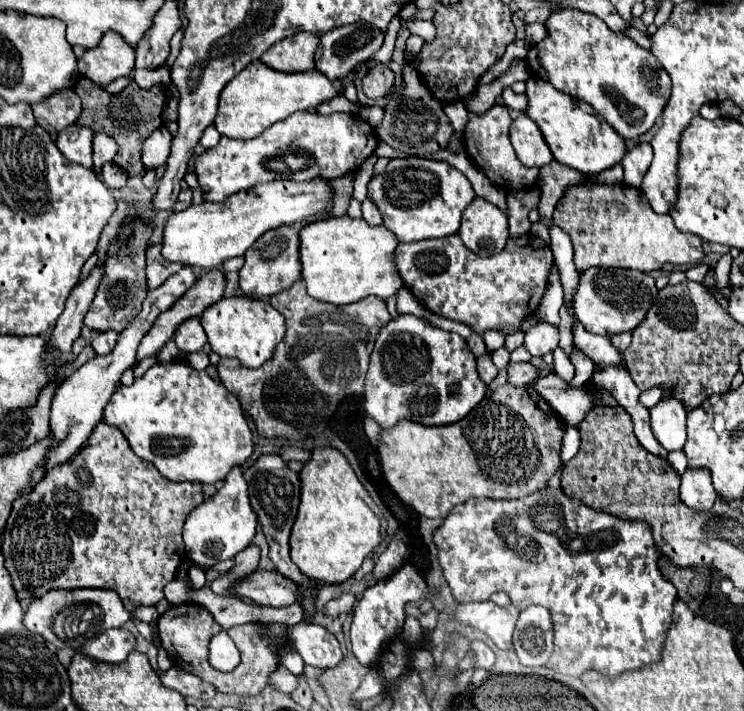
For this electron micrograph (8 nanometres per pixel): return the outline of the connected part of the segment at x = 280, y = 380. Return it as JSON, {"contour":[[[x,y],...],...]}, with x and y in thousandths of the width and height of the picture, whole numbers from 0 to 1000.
{"contour":[[[401,392],[390,406],[363,418],[363,426],[384,449],[384,474],[371,485],[368,499],[347,519],[328,516],[320,505],[296,505],[293,527],[301,544],[320,558],[325,575],[339,586],[347,612],[379,615],[403,620],[409,615],[430,615],[452,578],[452,570],[465,558],[489,558],[489,527],[495,522],[497,496],[511,463],[527,449],[513,421],[487,421],[473,429],[446,429],[411,415],[409,395]]]}

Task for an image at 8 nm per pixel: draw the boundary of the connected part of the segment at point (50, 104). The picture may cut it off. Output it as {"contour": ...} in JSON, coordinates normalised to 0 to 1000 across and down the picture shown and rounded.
{"contour":[[[91,122],[54,145],[46,145],[43,153],[46,153],[48,173],[59,179],[67,190],[75,190],[105,167],[110,148],[102,128]]]}

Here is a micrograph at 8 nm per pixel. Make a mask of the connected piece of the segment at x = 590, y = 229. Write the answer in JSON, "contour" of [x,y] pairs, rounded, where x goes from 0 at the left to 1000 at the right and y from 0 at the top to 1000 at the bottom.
{"contour":[[[785,255],[777,260],[763,260],[758,274],[747,286],[745,314],[769,333],[772,370],[780,384],[785,384],[793,376],[836,376],[876,384],[890,378],[890,373],[898,367],[903,373],[930,373],[930,367],[941,367],[946,361],[944,339],[935,331],[911,325],[898,302],[884,302],[871,291],[871,283],[866,280],[866,271],[860,266],[844,263],[839,257],[815,260]]]}

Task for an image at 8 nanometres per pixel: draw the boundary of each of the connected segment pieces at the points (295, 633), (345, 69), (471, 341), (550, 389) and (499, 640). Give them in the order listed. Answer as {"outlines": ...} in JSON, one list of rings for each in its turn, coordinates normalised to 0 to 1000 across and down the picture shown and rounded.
{"outlines":[[[[395,879],[387,885],[387,902],[392,913],[403,918],[411,935],[449,941],[460,930],[460,913],[454,899],[430,879]]],[[[473,32],[473,35],[460,35],[446,44],[438,44],[430,49],[425,97],[433,105],[438,105],[444,114],[462,111],[473,100],[473,94],[492,89],[511,69],[513,58],[516,58],[516,46],[505,44],[505,38],[500,38],[497,32]]],[[[634,468],[634,471],[626,477],[626,482],[629,482],[629,488],[632,488],[632,494],[634,494],[637,499],[651,499],[651,496],[656,496],[656,491],[653,491],[653,485],[651,485],[651,477],[648,477],[645,471],[640,471],[640,468]]],[[[745,525],[720,533],[720,536],[715,539],[715,544],[723,550],[723,556],[726,556],[728,561],[737,564],[737,570],[739,570],[766,601],[777,601],[780,589],[785,589],[785,584],[793,578],[796,564],[798,564],[798,550],[796,550],[793,544],[790,544],[790,550],[785,550],[785,547],[766,547],[763,539],[755,536],[753,530],[747,530]]],[[[645,845],[616,851],[610,865],[618,876],[648,885],[667,904],[667,910],[688,913],[688,887],[696,873],[696,868],[688,868],[688,862],[699,865],[699,857],[691,851],[669,854],[661,845]]]]}

